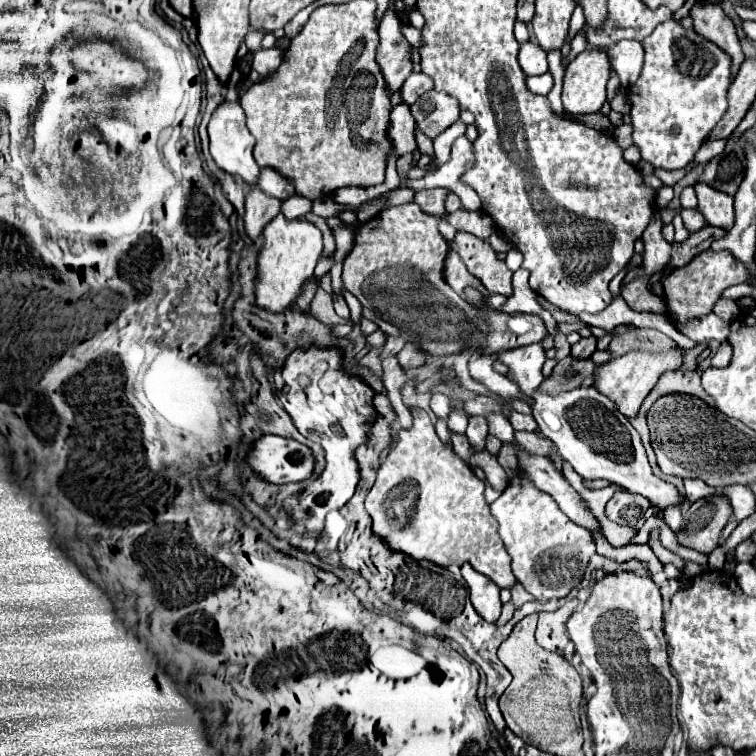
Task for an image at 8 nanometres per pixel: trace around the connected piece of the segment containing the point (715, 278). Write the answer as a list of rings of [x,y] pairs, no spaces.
[[[712,249],[702,251],[688,265],[672,271],[670,277],[664,279],[662,287],[664,287],[666,315],[678,327],[686,325],[692,319],[702,319],[708,313],[712,313],[712,307],[722,297],[724,289],[728,289],[730,285],[736,285],[736,283],[750,281],[748,277],[750,275],[748,275],[746,267],[740,265],[740,261],[736,261],[736,257],[732,257],[732,253],[712,251]]]

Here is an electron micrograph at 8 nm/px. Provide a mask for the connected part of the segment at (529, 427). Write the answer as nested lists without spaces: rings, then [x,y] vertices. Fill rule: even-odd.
[[[512,411],[510,415],[510,423],[514,425],[514,429],[526,429],[526,431],[536,431],[536,419],[532,415],[520,415],[516,411]]]

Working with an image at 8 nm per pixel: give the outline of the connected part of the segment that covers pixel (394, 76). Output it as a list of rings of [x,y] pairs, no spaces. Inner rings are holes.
[[[392,1],[378,33],[380,33],[380,45],[376,51],[376,63],[380,65],[380,71],[388,81],[388,91],[394,93],[412,73],[412,61],[408,55],[410,43],[400,33],[400,17],[396,15]]]

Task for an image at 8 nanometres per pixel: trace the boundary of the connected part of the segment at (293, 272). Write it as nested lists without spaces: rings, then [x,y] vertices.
[[[278,215],[264,229],[264,245],[258,253],[258,275],[254,281],[256,307],[270,313],[284,313],[302,293],[302,287],[312,279],[314,267],[322,253],[322,233],[308,221],[288,221]]]

